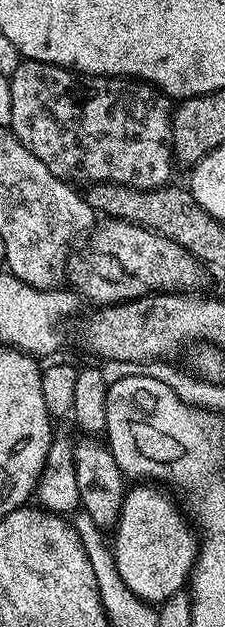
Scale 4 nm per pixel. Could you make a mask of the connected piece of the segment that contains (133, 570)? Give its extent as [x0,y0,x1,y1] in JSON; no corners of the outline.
[113,481,201,605]

